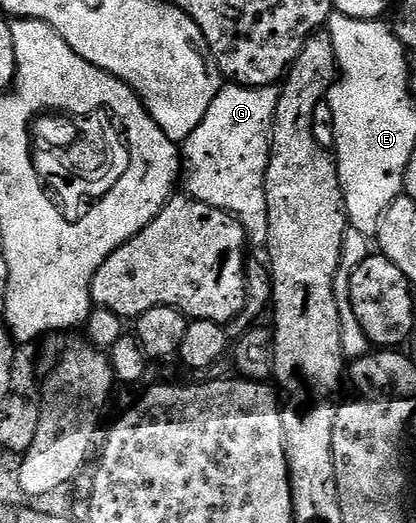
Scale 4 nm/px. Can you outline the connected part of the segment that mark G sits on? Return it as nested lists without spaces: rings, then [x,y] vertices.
[[[221,84],[202,123],[198,123],[198,127],[194,127],[194,131],[182,143],[182,185],[188,188],[187,196],[193,201],[201,201],[210,207],[218,207],[218,211],[232,214],[243,227],[247,240],[260,247],[267,246],[270,235],[264,176],[272,150],[272,120],[279,98],[276,85],[251,89],[245,85]]]

